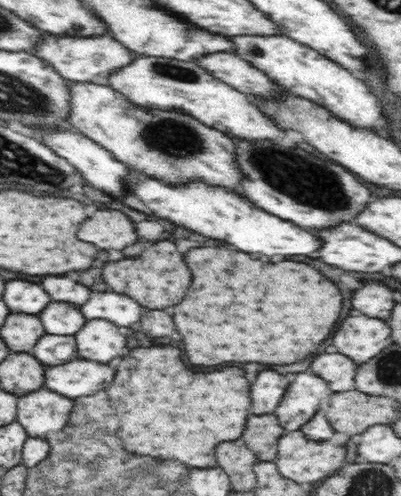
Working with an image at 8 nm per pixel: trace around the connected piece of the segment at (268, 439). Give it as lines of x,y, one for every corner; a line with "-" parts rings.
274,414
250,416
242,442
258,456
258,462
276,462
278,440
286,432

